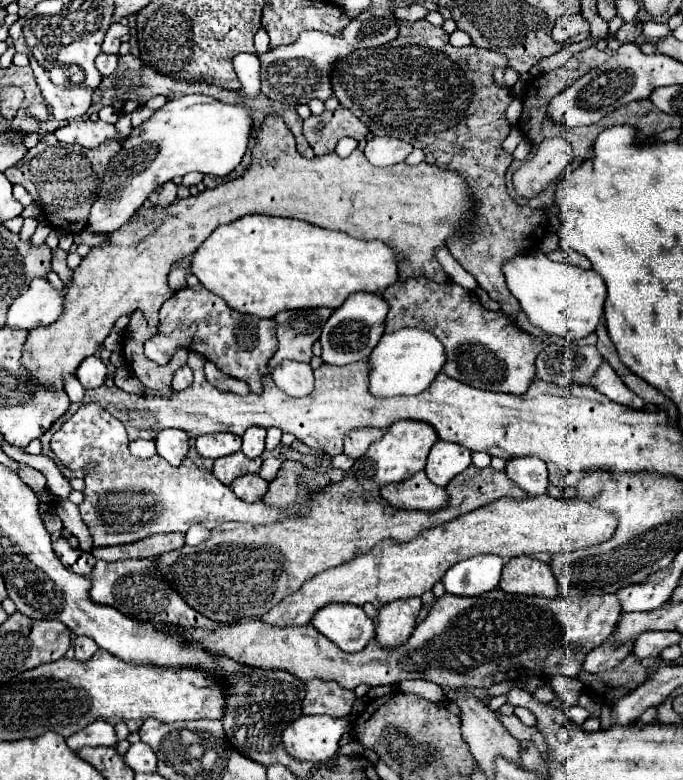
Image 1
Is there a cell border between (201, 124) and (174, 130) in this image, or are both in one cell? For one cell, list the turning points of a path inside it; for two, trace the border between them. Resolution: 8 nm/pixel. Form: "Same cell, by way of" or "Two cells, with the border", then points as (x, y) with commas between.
Same cell, by way of (187, 132)

